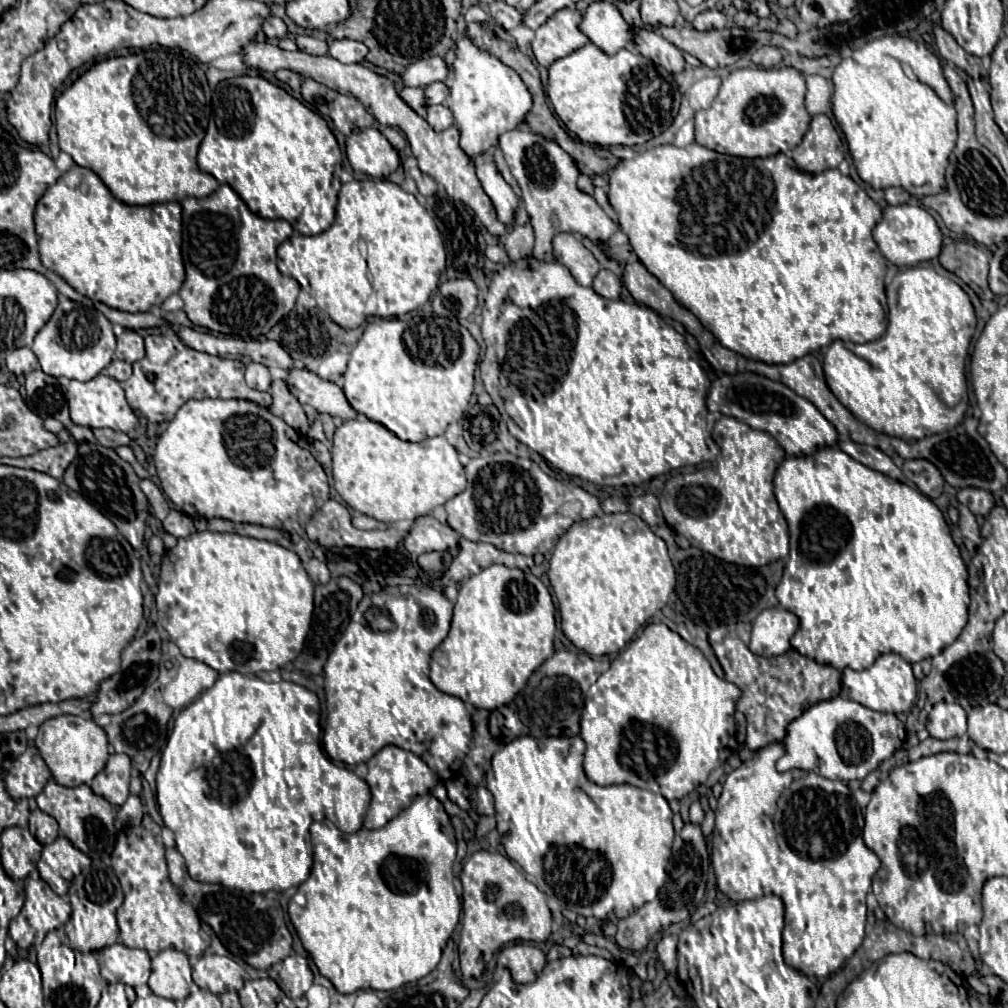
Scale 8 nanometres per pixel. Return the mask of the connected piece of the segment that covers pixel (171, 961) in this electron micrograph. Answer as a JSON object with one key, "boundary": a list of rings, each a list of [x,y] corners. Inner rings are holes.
{"boundary":[[[174,948],[158,952],[152,958],[152,974],[148,986],[156,996],[170,998],[174,1002],[184,1000],[192,986],[188,956]]]}

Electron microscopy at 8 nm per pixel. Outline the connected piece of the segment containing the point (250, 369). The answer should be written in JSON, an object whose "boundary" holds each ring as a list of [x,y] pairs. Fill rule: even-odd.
{"boundary":[[[248,364],[246,366],[246,384],[254,390],[268,390],[270,388],[270,372],[262,364]]]}

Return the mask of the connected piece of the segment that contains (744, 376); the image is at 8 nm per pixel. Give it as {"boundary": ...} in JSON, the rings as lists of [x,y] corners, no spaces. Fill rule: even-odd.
{"boundary":[[[754,372],[720,374],[712,382],[706,404],[710,412],[734,416],[756,430],[764,430],[772,434],[790,456],[812,454],[814,450],[818,450],[818,446],[826,446],[826,444],[836,446],[838,442],[836,428],[818,412],[818,408],[812,402],[798,396],[782,382],[774,382]]]}

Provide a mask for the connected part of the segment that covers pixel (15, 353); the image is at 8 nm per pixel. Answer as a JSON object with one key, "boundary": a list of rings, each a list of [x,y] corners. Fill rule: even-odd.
{"boundary":[[[16,348],[10,350],[6,354],[6,367],[10,372],[14,372],[16,376],[20,374],[28,374],[30,370],[38,370],[38,358],[34,356],[34,352],[30,348]]]}

